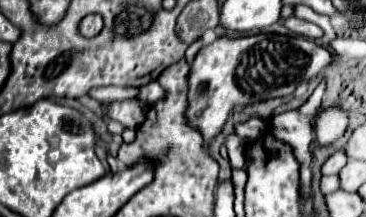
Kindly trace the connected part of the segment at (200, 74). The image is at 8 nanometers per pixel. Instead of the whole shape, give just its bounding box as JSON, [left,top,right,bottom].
[187,33,331,145]

